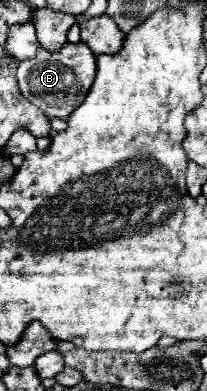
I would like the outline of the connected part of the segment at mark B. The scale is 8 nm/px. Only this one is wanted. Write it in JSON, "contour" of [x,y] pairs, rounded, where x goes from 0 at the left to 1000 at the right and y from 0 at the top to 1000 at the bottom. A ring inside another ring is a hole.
{"contour":[[[401,105],[314,110],[285,130],[227,130],[188,115],[159,151],[82,166],[82,207],[111,248],[188,274],[237,304],[324,304],[411,258],[459,207],[459,141]]]}

